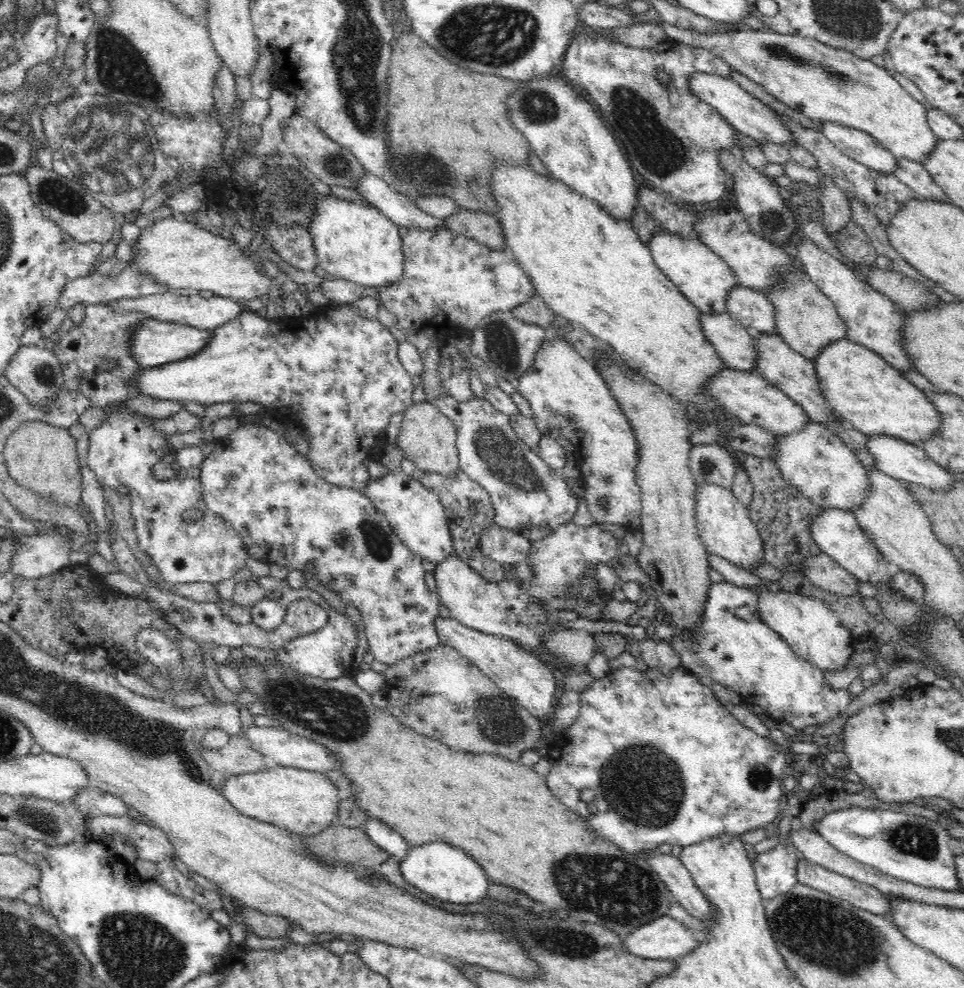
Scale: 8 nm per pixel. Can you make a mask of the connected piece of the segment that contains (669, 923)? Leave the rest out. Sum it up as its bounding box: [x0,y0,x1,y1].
[621,914,699,961]

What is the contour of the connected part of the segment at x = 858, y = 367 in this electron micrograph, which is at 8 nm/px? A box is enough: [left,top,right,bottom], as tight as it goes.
[812,338,940,444]

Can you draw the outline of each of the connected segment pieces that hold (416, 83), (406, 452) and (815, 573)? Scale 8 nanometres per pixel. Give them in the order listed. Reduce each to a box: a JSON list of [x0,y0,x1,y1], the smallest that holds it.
[[386,34,534,216],[396,400,459,475],[802,554,860,596]]

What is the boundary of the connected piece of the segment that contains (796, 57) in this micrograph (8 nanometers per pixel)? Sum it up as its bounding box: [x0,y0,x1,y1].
[660,21,938,162]

